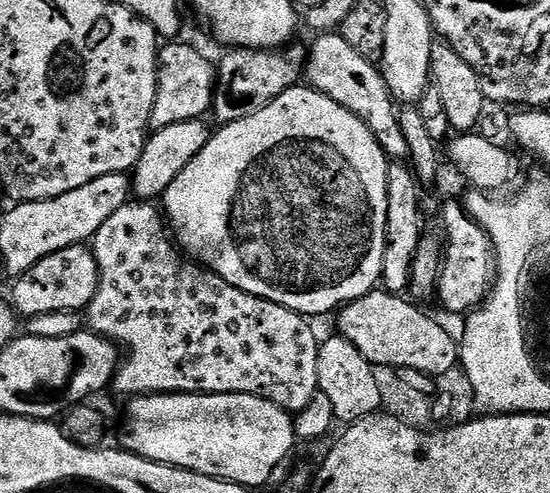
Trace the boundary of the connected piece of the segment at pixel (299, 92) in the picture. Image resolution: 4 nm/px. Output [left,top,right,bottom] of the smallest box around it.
[163,85,390,317]

